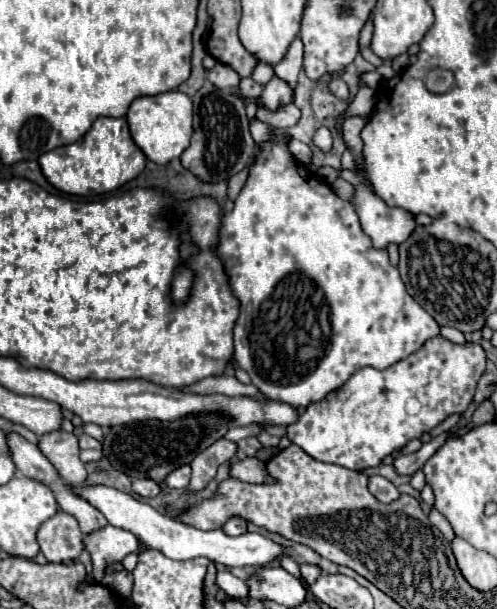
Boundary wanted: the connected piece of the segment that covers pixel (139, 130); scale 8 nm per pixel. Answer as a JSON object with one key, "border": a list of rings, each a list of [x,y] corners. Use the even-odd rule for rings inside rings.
{"border":[[[179,90],[163,92],[157,96],[143,96],[137,98],[127,112],[127,122],[131,128],[131,136],[141,152],[155,164],[167,164],[173,158],[179,158],[181,152],[189,146],[191,138],[191,98]]]}

